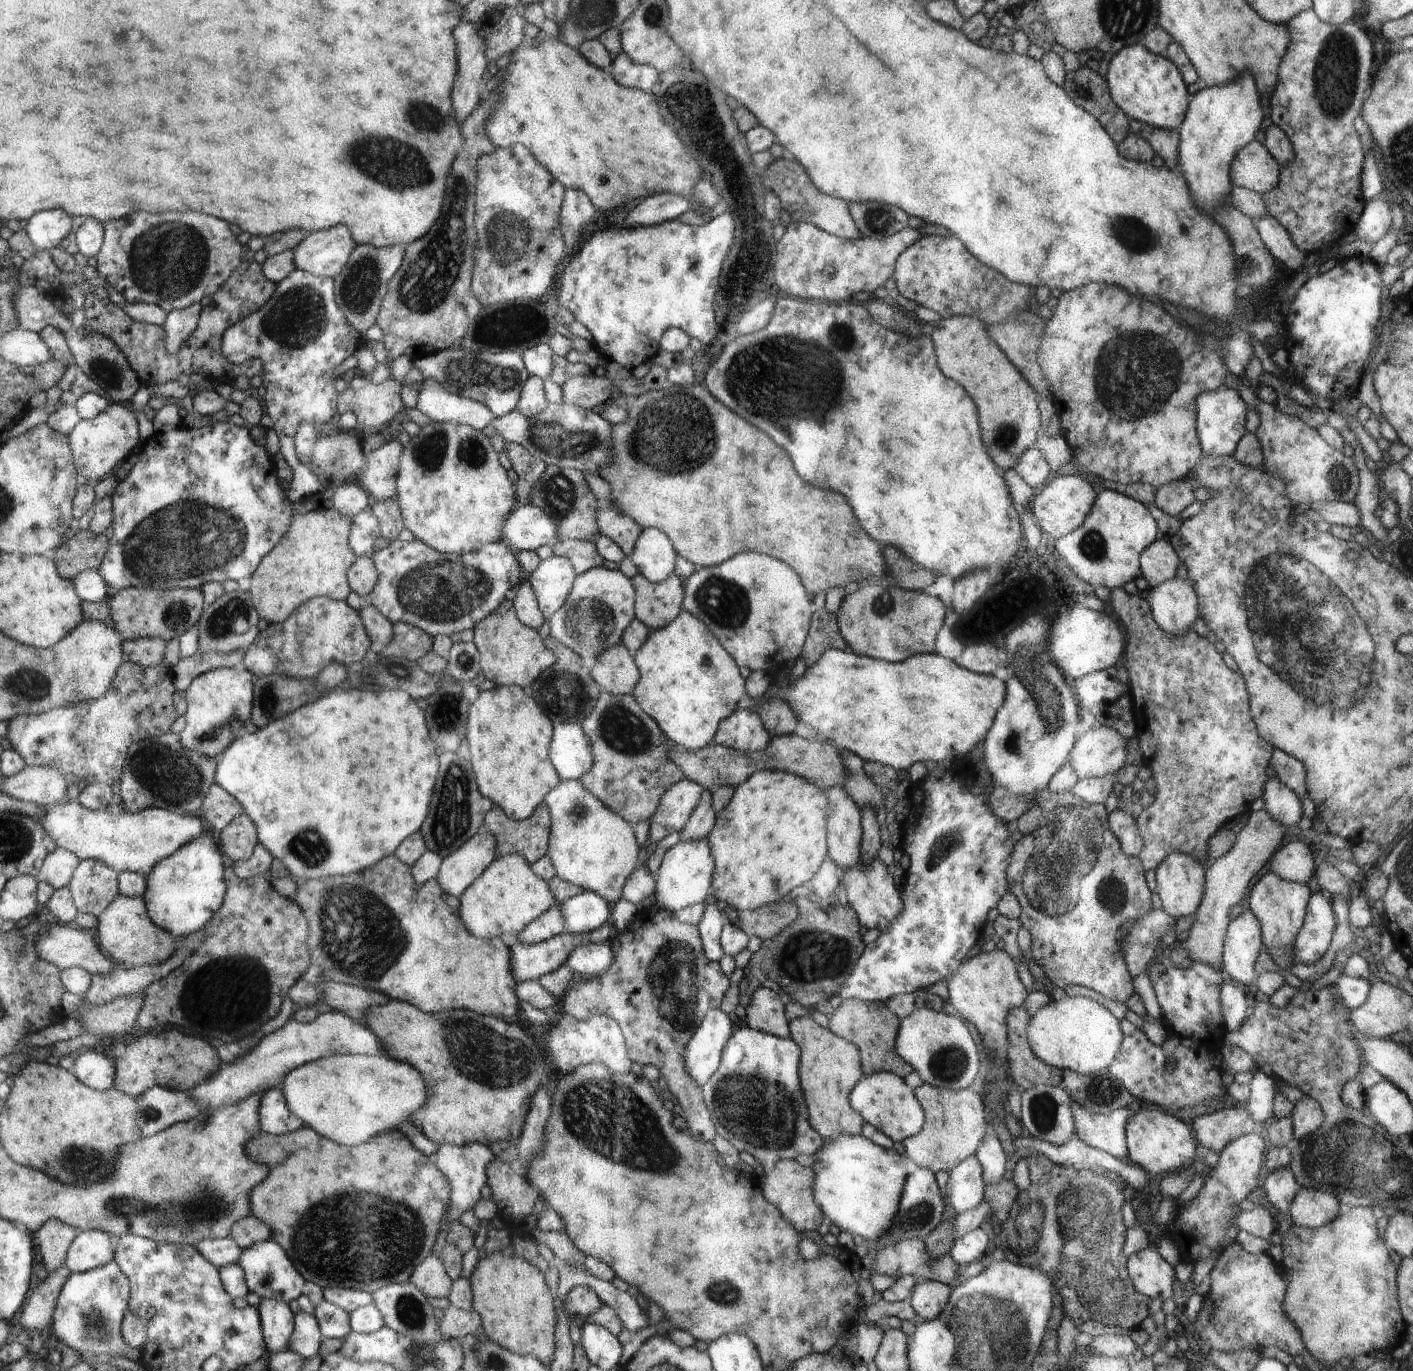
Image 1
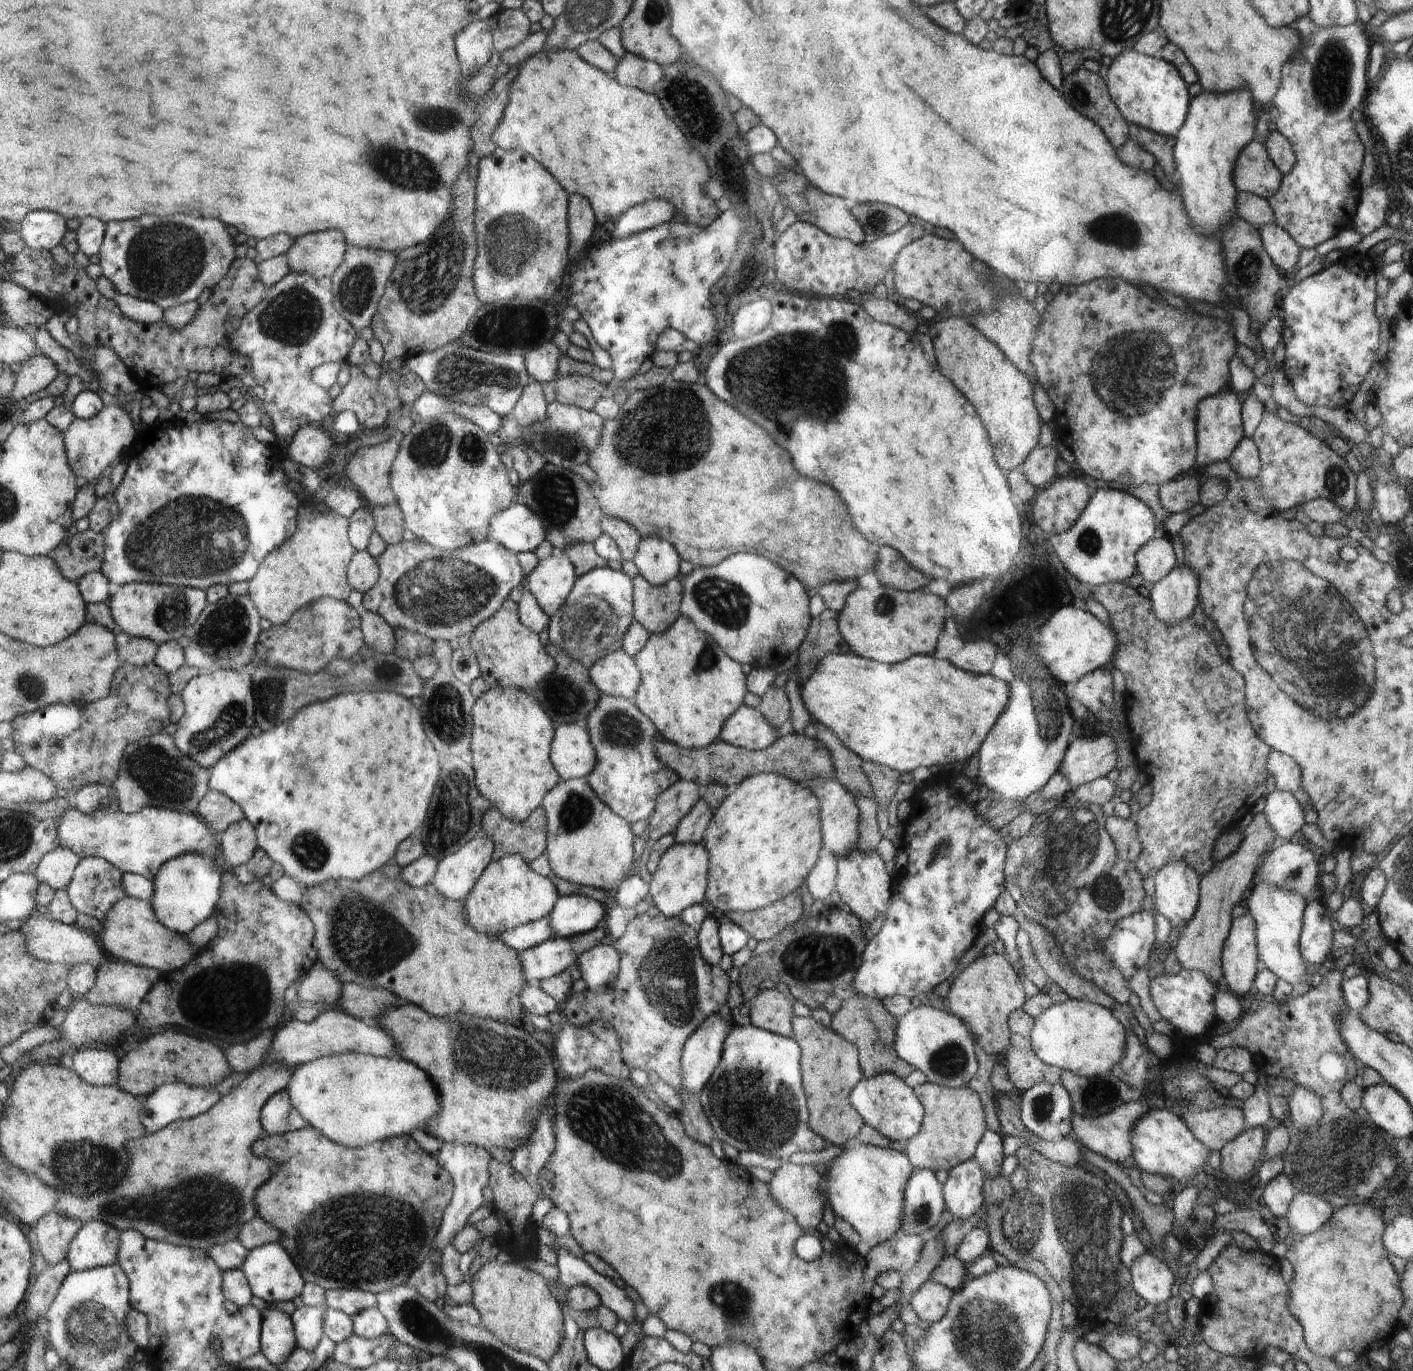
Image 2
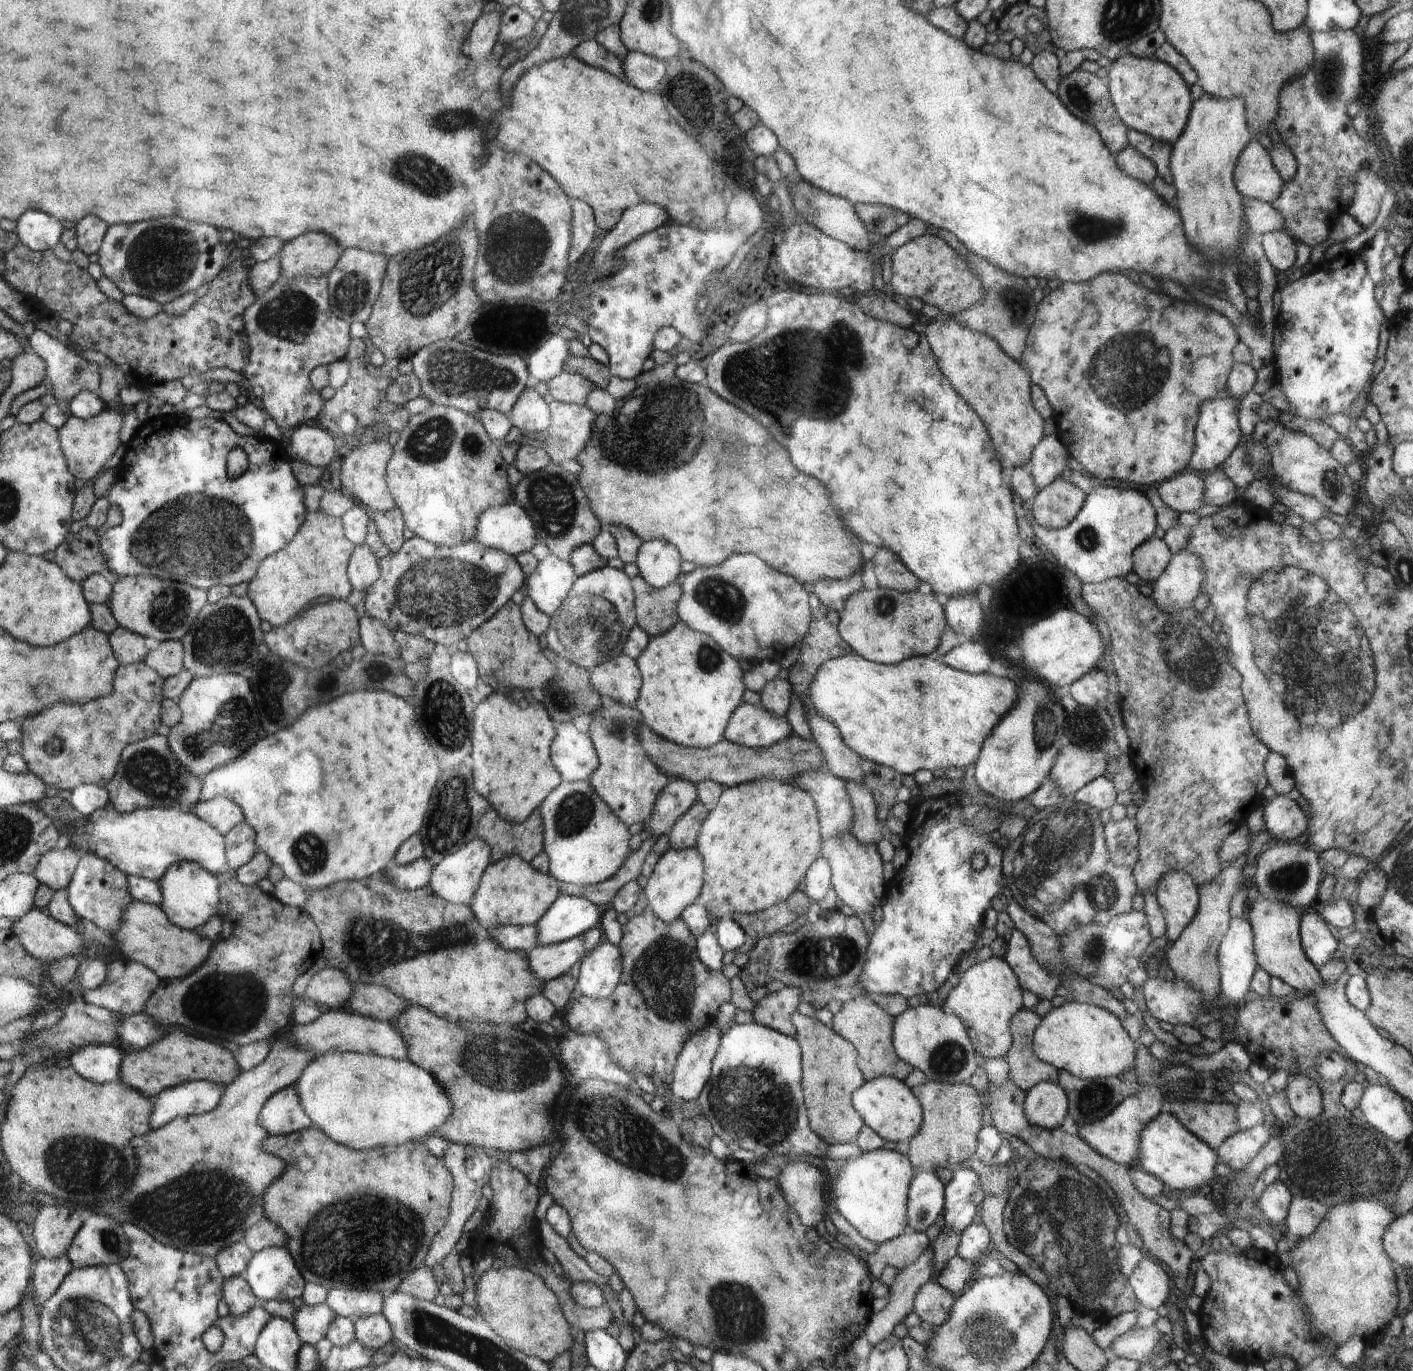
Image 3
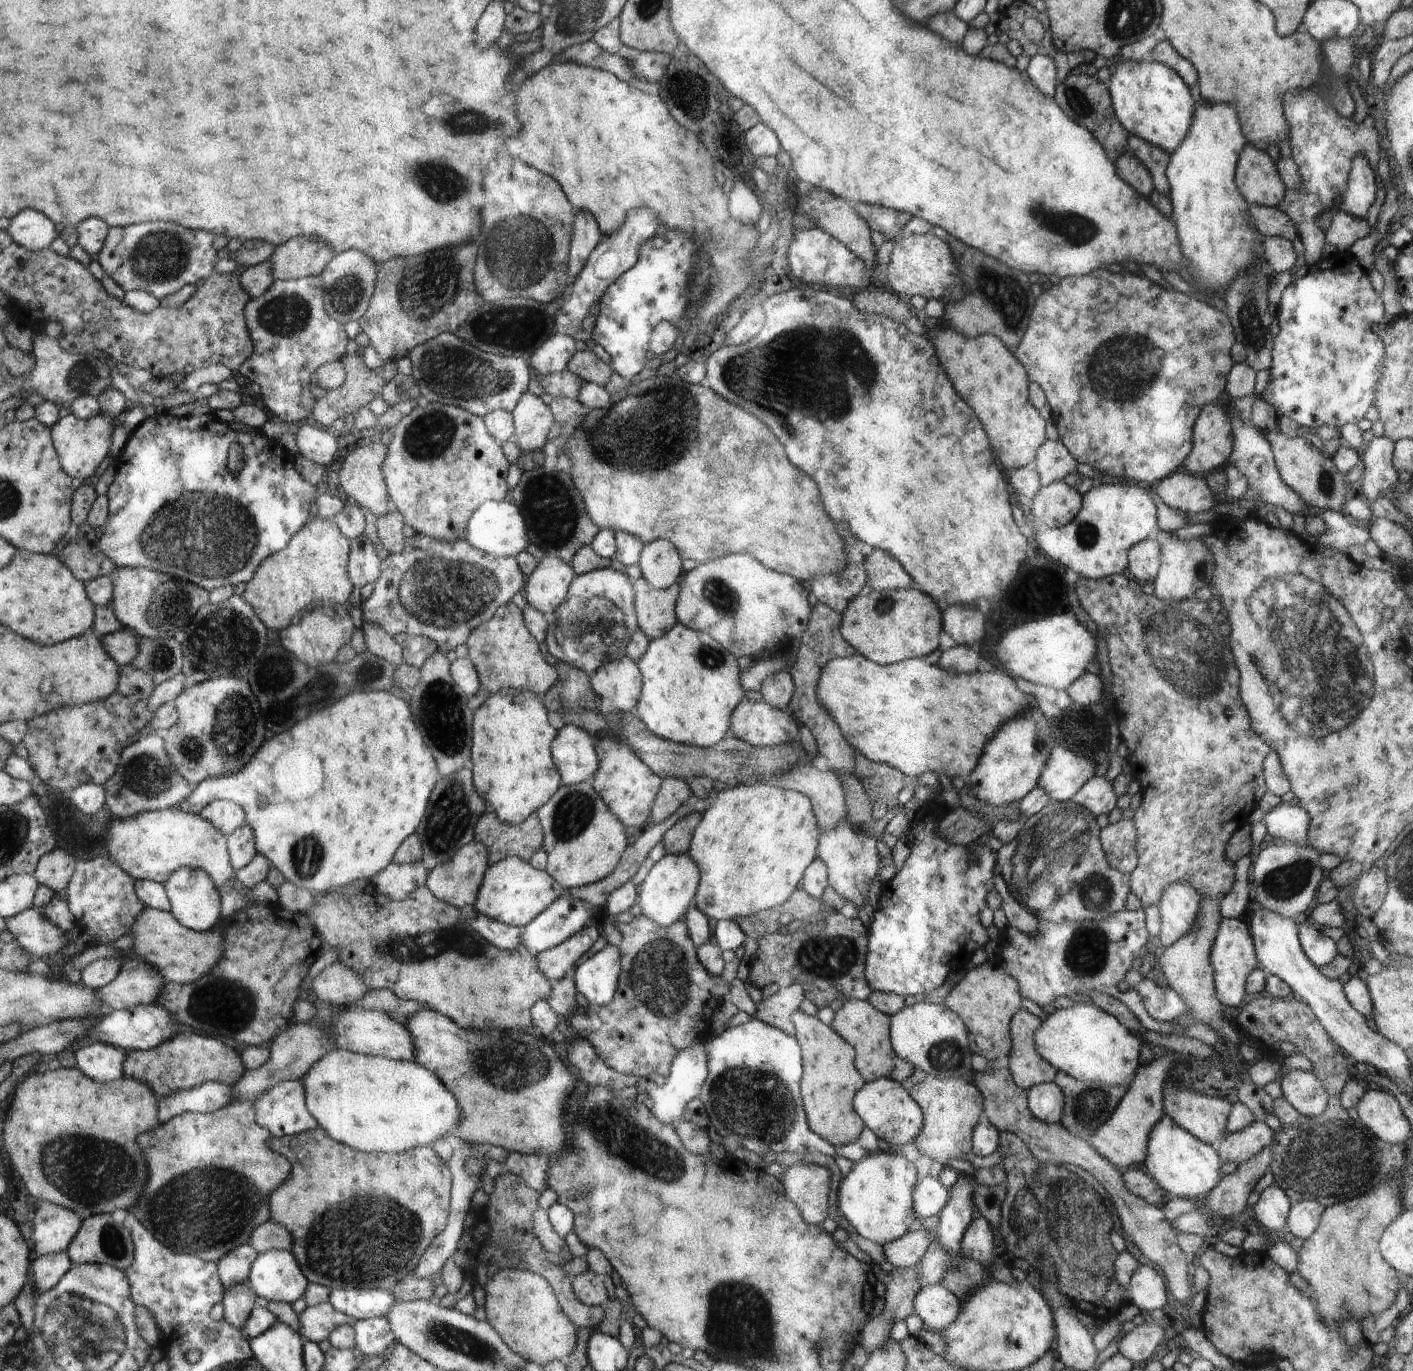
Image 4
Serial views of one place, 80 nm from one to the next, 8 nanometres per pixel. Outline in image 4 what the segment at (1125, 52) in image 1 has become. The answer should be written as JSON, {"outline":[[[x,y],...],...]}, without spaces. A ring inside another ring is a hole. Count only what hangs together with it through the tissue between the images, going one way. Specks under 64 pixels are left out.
{"outline":[[[1123,60],[1116,61],[1116,65],[1116,72],[1111,76],[1108,88],[1117,120],[1129,135],[1136,136],[1140,140],[1144,140],[1144,142],[1148,142],[1148,144],[1152,144],[1152,146],[1168,152],[1169,155],[1174,154],[1174,150],[1186,138],[1194,116],[1196,103],[1192,100],[1190,88],[1186,86],[1186,82],[1172,68],[1158,62],[1132,62],[1132,60]]]}

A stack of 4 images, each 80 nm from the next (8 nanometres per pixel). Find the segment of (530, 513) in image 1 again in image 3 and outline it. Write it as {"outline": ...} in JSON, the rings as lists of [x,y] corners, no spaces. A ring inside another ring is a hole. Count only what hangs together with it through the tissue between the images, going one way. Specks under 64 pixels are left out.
{"outline":[[[512,501],[487,508],[479,516],[479,530],[475,540],[510,556],[518,556],[523,552],[532,552],[536,543],[544,538],[541,536],[541,528],[537,527],[537,520],[523,505]]]}

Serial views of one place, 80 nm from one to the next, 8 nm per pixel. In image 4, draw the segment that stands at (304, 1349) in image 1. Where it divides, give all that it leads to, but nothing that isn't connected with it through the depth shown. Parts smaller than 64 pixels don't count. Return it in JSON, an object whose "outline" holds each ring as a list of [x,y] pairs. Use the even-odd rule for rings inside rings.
{"outline":[[[329,1301],[307,1307],[304,1312],[298,1315],[298,1319],[300,1320],[300,1324],[298,1324],[300,1335],[315,1344],[330,1338],[332,1332],[336,1328],[340,1328],[342,1324],[354,1326],[354,1322],[356,1322],[354,1318],[350,1318],[336,1309]]]}

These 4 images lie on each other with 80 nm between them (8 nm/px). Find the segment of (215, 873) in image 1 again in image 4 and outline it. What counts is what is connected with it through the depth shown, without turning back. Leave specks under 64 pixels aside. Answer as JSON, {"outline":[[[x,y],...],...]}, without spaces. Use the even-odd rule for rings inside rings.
{"outline":[[[179,868],[163,886],[166,888],[166,895],[170,902],[169,912],[185,928],[204,932],[210,930],[220,920],[220,894],[206,872],[192,870],[192,868]]]}

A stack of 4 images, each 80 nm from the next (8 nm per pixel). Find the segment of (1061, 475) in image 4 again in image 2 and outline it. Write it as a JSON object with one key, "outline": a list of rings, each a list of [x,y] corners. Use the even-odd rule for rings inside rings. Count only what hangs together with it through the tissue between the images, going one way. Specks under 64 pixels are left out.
{"outline":[[[1039,445],[1028,453],[1020,465],[1021,473],[1036,490],[1045,489],[1054,480],[1059,447]]]}

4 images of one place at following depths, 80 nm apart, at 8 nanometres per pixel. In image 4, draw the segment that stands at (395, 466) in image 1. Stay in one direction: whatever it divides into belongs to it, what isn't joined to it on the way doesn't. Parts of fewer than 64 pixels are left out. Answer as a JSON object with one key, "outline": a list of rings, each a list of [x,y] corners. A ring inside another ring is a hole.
{"outline":[[[380,441],[374,444],[366,444],[350,451],[343,460],[340,470],[340,491],[353,499],[365,512],[370,511],[377,518],[386,516],[394,510],[395,502],[391,500],[384,484],[382,465],[387,456],[387,446]]]}

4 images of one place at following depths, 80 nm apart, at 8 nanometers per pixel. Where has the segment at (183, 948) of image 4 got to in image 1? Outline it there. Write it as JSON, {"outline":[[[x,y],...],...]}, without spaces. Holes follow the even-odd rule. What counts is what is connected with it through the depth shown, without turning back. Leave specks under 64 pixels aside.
{"outline":[[[122,894],[97,916],[98,926],[93,932],[102,949],[116,964],[137,966],[144,963],[164,962],[176,951],[179,940],[161,929],[148,916],[147,903],[142,898],[127,897]]]}

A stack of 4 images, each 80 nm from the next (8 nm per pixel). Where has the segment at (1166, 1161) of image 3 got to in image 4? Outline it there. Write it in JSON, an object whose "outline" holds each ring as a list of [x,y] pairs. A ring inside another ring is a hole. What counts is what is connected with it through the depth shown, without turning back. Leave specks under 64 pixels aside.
{"outline":[[[1163,1116],[1152,1128],[1143,1164],[1154,1182],[1174,1199],[1201,1199],[1222,1179],[1223,1163],[1217,1150],[1210,1144],[1197,1140],[1176,1122],[1172,1122],[1168,1116]]]}

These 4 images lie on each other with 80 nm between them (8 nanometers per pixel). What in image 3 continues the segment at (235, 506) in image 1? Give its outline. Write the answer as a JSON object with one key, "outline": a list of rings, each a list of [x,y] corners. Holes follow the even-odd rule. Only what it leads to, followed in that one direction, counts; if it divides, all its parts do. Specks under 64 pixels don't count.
{"outline":[[[179,414],[166,415],[148,418],[132,437],[131,441],[126,444],[126,452],[122,461],[116,468],[118,476],[115,476],[116,484],[112,486],[106,494],[107,499],[118,506],[122,513],[122,522],[118,526],[108,528],[101,537],[99,537],[100,552],[107,561],[109,574],[114,578],[121,579],[124,577],[158,577],[168,580],[180,580],[180,582],[188,582],[188,584],[197,589],[210,590],[216,585],[224,585],[232,587],[241,582],[250,583],[259,572],[259,567],[267,558],[268,554],[278,552],[280,548],[284,548],[294,534],[298,532],[298,528],[304,523],[304,506],[300,502],[300,488],[298,482],[292,474],[290,466],[291,456],[287,451],[287,447],[282,445],[280,441],[276,441],[266,435],[259,436],[238,436],[224,419],[216,419],[213,417],[198,419],[190,419],[179,416]],[[232,448],[242,448],[246,452],[248,459],[248,468],[236,478],[230,478],[226,472],[226,456]]]}

